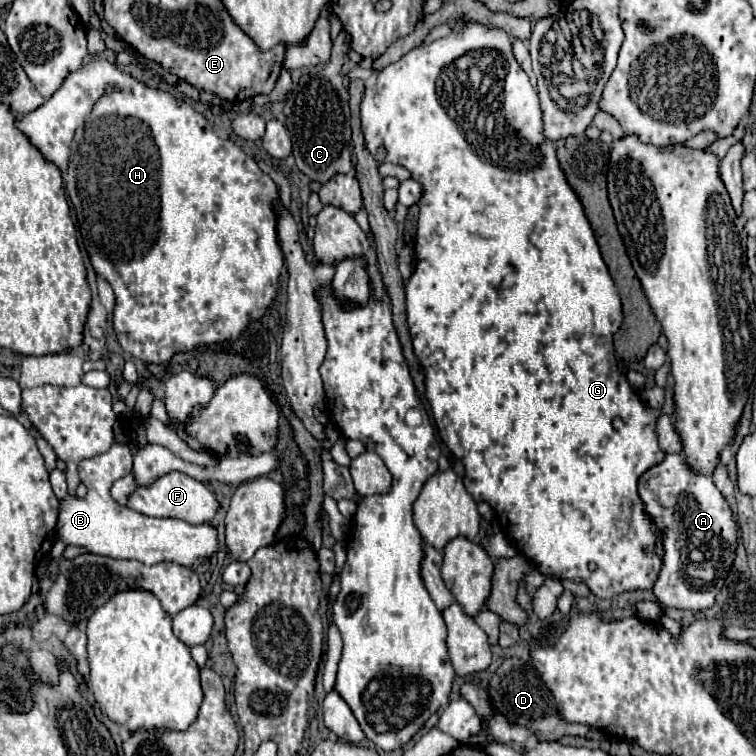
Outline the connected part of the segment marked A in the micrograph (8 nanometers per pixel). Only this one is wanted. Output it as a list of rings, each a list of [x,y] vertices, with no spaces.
[[[666,454],[666,458],[660,464],[648,468],[638,478],[638,494],[644,504],[644,514],[660,532],[662,568],[652,588],[654,596],[668,608],[692,612],[710,608],[716,602],[716,594],[724,586],[728,564],[734,564],[738,548],[738,526],[734,522],[734,512],[730,504],[718,492],[710,476],[694,476],[694,472],[690,472],[690,468],[682,464],[682,454]]]

